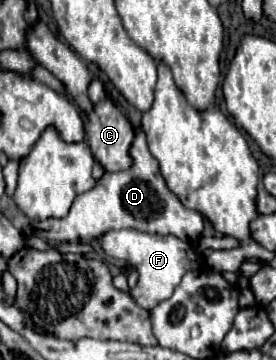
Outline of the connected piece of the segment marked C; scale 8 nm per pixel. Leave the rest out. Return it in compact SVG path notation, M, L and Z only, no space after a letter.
M98 78L92 80L90 88L88 88L90 100L94 104L94 110L84 118L86 124L86 132L88 132L88 146L92 148L94 158L106 168L106 172L120 172L120 170L128 170L132 166L132 156L130 156L130 146L134 142L134 128L130 126L130 122L126 120L126 116L112 104L112 100L104 94L104 86Z

